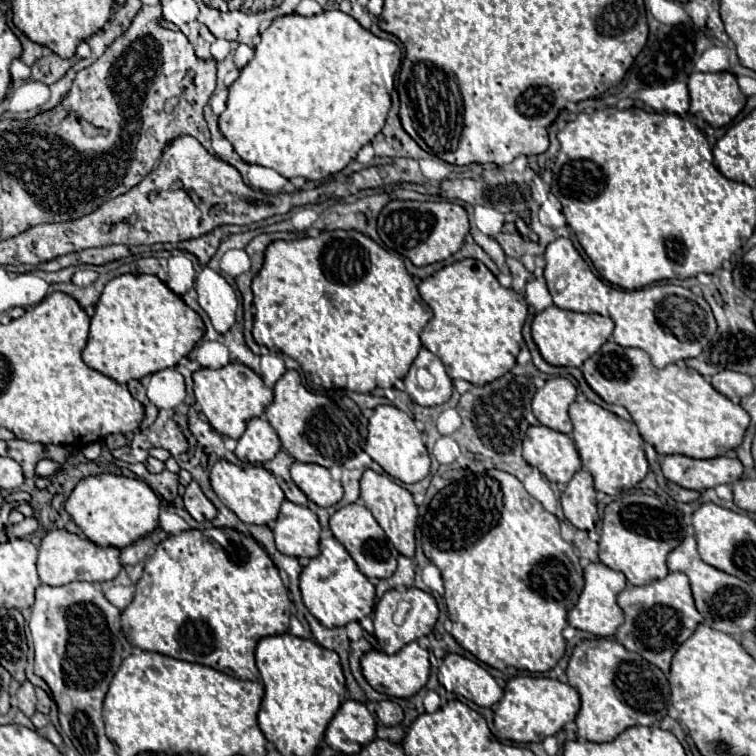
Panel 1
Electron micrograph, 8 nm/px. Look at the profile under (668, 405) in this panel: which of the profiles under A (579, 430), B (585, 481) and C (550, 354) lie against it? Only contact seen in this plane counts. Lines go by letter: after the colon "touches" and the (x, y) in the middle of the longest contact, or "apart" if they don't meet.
A: touches (638, 432)
B: apart
C: touches (594, 352)

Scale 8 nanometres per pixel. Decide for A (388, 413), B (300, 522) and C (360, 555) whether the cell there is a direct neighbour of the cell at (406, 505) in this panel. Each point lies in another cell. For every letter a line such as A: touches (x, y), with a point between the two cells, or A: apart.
A: touches (390, 476)
B: apart
C: touches (381, 527)

